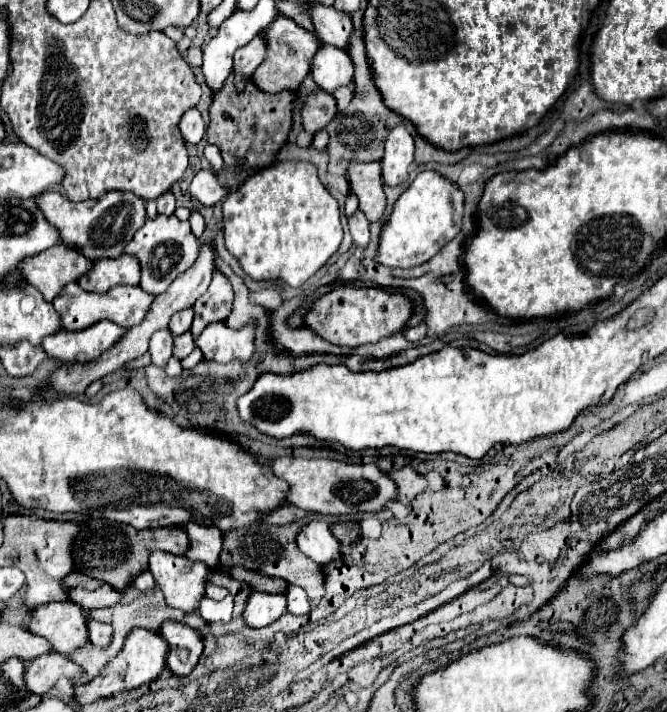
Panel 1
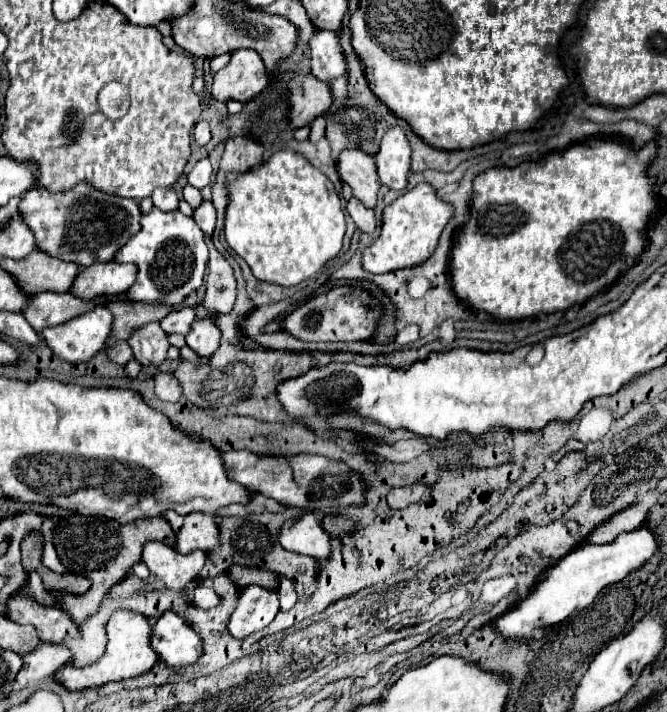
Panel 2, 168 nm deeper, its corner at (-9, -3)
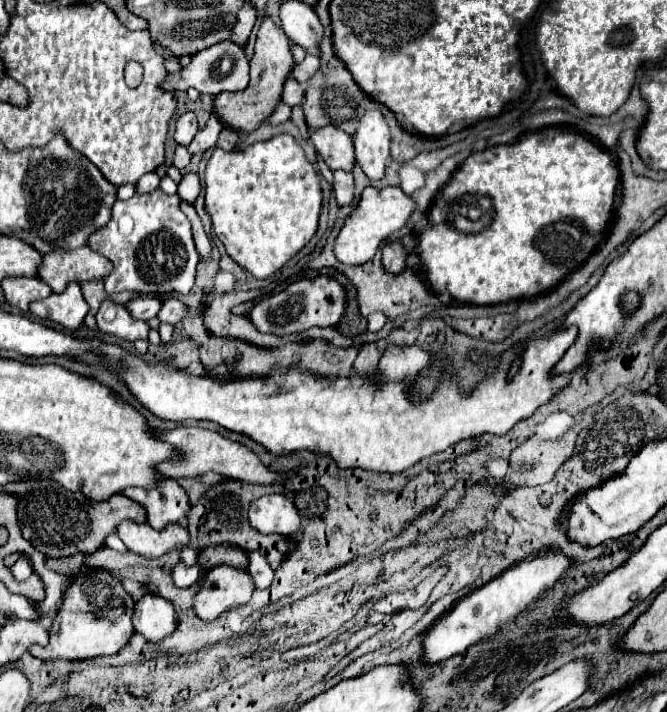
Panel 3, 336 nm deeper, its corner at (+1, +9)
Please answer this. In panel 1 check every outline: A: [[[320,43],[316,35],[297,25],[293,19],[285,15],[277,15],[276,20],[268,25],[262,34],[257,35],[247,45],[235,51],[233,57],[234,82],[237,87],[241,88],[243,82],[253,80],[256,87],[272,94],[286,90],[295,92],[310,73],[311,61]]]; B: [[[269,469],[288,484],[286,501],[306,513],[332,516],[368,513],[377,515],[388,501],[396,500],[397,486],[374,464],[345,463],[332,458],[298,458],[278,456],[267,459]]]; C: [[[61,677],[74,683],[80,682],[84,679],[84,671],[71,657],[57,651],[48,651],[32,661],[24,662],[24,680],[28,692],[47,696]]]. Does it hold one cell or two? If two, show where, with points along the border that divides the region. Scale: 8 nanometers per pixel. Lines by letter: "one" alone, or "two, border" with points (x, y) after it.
A: two, border (261, 34), (265, 43), (265, 53), (264, 58), (253, 71), (252, 79)
B: one
C: one

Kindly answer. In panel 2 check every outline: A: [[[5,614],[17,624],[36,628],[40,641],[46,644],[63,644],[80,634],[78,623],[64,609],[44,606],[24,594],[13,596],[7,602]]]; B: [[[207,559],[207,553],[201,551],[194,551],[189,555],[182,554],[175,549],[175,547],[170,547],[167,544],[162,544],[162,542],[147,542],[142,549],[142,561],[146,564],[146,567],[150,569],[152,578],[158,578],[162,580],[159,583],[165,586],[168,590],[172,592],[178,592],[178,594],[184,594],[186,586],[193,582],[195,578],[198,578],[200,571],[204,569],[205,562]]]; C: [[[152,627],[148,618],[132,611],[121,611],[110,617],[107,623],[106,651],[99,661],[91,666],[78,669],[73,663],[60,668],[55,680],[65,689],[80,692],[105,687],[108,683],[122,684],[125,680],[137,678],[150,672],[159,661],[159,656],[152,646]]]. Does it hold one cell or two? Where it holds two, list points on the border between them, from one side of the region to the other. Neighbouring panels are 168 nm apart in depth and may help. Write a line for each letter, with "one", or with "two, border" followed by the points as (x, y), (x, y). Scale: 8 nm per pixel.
A: one
B: one
C: one

